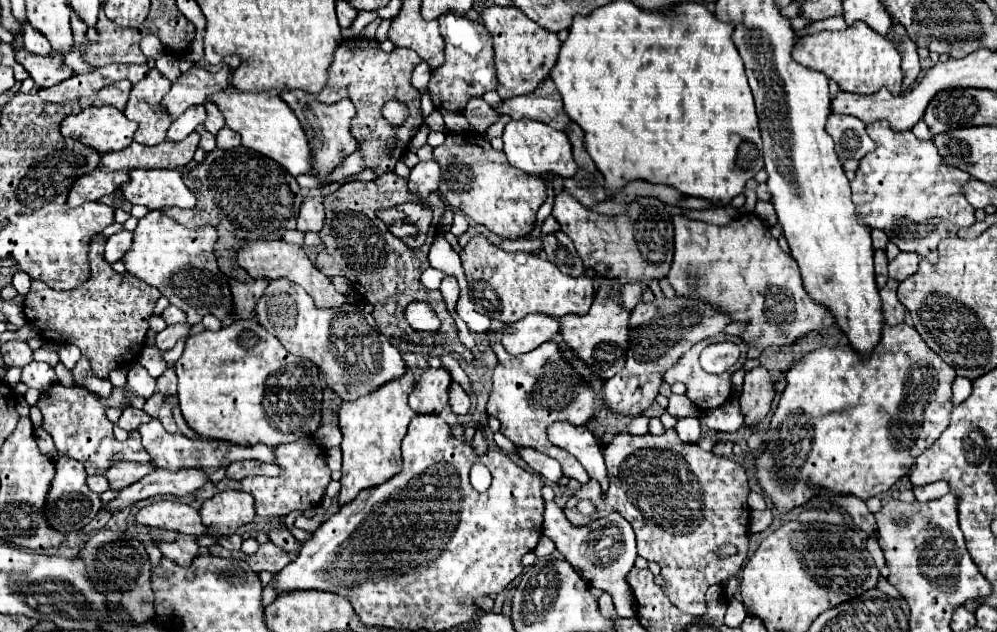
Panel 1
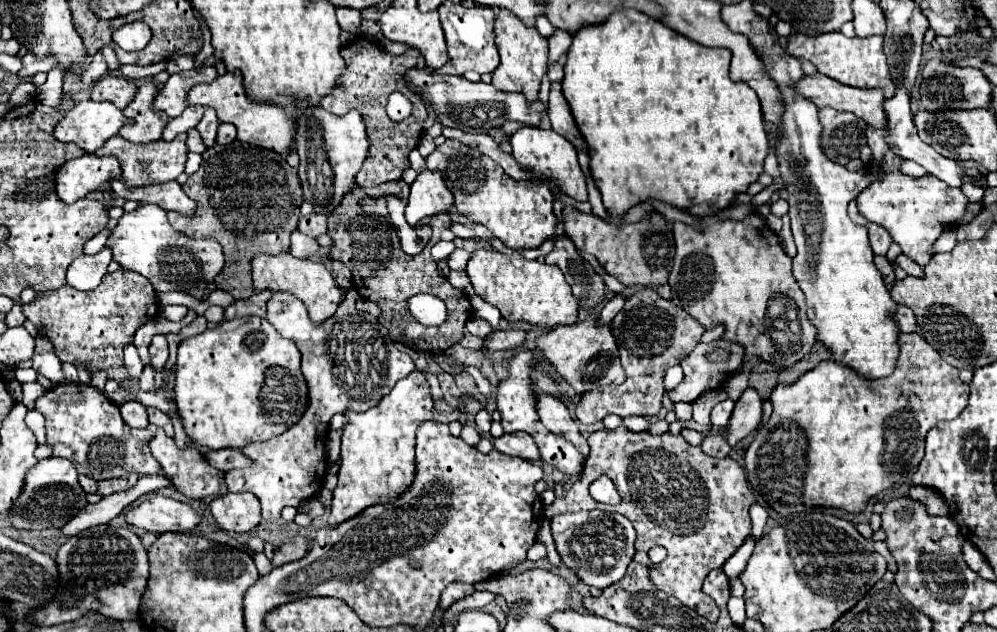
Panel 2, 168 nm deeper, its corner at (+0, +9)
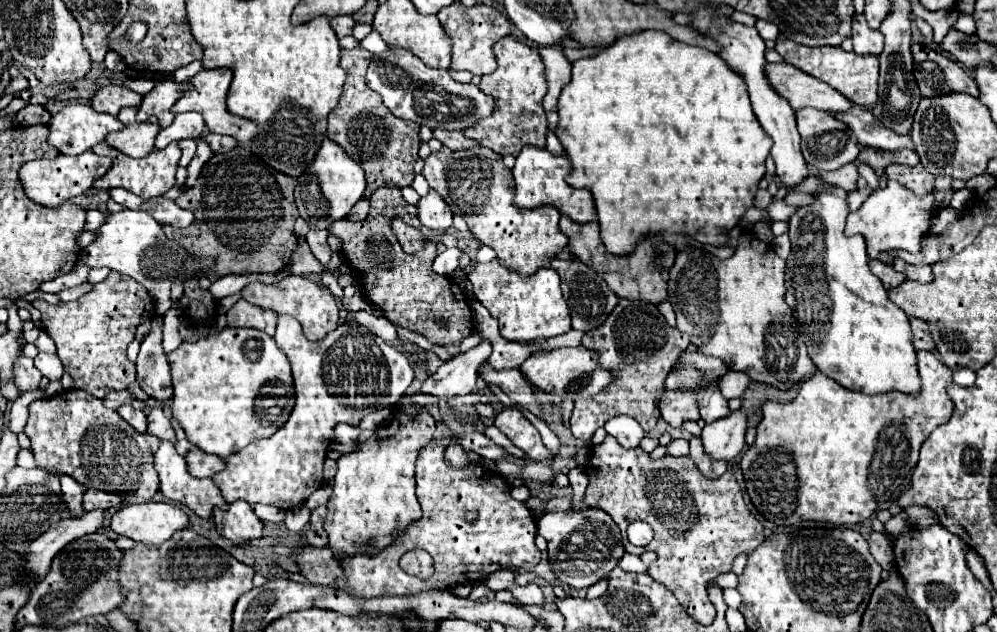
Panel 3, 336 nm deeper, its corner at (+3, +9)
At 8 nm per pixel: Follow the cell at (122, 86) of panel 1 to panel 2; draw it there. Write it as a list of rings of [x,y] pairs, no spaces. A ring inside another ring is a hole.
[[[108,74],[94,84],[92,100],[98,100],[98,102],[108,100],[114,106],[118,106],[120,110],[124,110],[132,102],[132,98],[136,96],[136,90],[138,90],[138,86],[134,84],[134,80]]]

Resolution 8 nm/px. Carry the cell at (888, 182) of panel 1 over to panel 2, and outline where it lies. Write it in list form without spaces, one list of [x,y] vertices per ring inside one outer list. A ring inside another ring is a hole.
[[[868,126],[868,146],[872,150],[872,160],[866,170],[874,176],[870,186],[856,196],[860,214],[874,224],[884,226],[892,240],[900,244],[902,252],[910,256],[920,266],[926,266],[932,258],[932,246],[938,236],[948,228],[954,228],[968,210],[968,198],[960,188],[950,188],[942,180],[926,174],[922,178],[912,178],[902,174],[902,162],[886,142],[888,130]]]

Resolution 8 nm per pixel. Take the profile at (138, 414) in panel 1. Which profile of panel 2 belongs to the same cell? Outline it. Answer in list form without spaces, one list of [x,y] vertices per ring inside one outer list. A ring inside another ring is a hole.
[[[126,402],[120,406],[122,418],[126,424],[130,424],[132,428],[146,428],[148,426],[148,414],[146,408],[140,402]]]

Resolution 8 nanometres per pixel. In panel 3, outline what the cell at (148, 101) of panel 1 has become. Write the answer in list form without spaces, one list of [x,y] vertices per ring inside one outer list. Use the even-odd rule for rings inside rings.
[[[123,108],[119,112],[119,120],[125,124],[125,130],[107,134],[105,142],[111,148],[115,148],[131,158],[145,158],[147,154],[151,154],[155,150],[153,142],[159,132],[159,124],[157,124],[157,120],[147,120],[147,122],[139,124],[135,120],[135,114],[137,114],[137,108]]]

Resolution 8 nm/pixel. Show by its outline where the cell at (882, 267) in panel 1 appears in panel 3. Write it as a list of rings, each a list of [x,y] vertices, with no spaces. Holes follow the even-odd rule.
[[[871,260],[871,272],[883,282],[883,286],[885,286],[885,290],[891,290],[891,288],[895,288],[895,286],[899,286],[903,280],[905,280],[905,276],[903,274],[899,274],[899,272],[895,272],[891,266],[887,266],[887,264],[883,264],[881,260]]]

